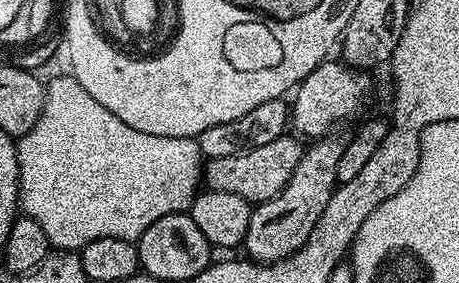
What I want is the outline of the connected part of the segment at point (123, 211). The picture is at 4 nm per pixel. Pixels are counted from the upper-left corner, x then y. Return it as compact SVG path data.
M71 74L47 81L44 105L38 122L25 136L16 140L16 157L20 175L19 207L23 215L34 218L46 230L53 249L79 250L98 238L122 238L139 241L151 224L172 213L185 213L199 192L203 179L204 157L199 139L166 138L142 134L126 126L122 118L110 114Z

